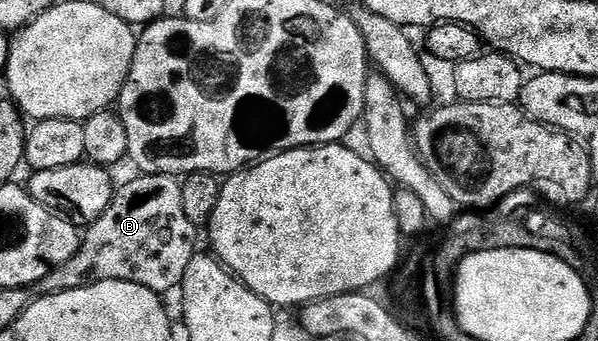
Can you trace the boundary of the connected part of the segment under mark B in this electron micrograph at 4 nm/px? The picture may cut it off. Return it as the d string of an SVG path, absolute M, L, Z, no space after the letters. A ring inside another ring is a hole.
M141 173L140 178L136 178L133 182L128 182L124 187L117 189L112 195L110 204L106 208L106 212L102 212L102 216L98 216L98 220L91 223L83 231L80 239L80 247L74 252L74 256L70 256L70 260L66 260L66 264L56 266L41 282L36 283L34 290L37 295L43 296L45 294L57 294L58 292L66 292L74 288L82 288L90 284L98 284L99 282L109 282L110 280L122 280L130 284L142 284L142 288L150 288L154 293L161 296L167 295L167 290L172 290L183 283L186 276L186 268L190 268L190 260L193 254L197 253L198 246L196 246L196 234L198 234L197 227L190 224L190 220L186 220L186 211L182 208L182 188L180 182L171 174L145 174Z

